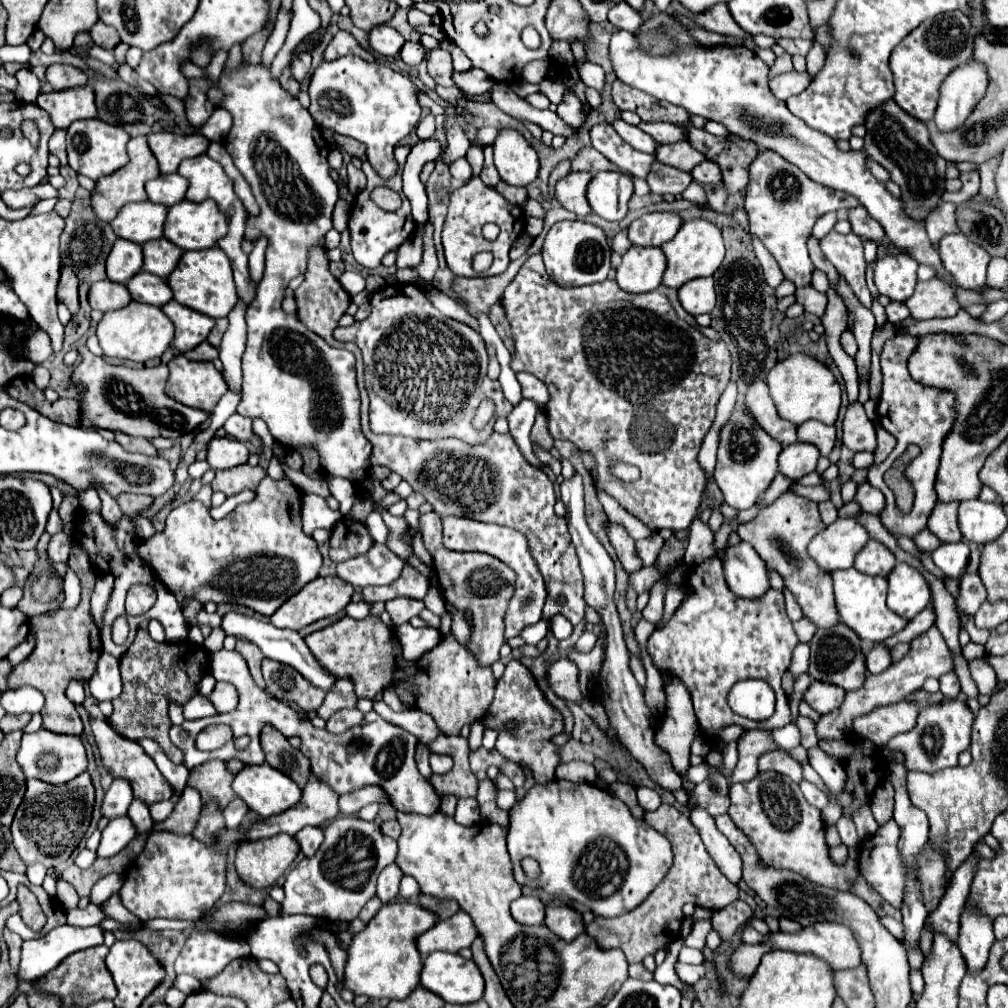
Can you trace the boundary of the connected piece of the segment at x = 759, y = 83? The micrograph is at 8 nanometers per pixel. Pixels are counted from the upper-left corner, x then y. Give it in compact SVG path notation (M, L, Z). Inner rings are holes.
M614 32L612 42L610 42L610 62L614 68L614 74L620 82L644 91L658 100L666 100L670 104L682 106L686 108L688 114L698 114L702 118L714 120L714 122L722 122L728 128L728 134L732 136L740 136L742 140L752 140L758 144L758 150L774 150L776 154L780 154L784 160L788 160L790 164L798 166L808 178L812 178L814 182L828 186L832 190L842 190L848 192L852 196L856 196L860 200L860 204L868 210L868 214L878 220L886 232L886 238L892 246L908 252L918 264L926 264L930 268L934 268L936 278L940 278L942 282L950 284L956 288L956 280L952 280L952 276L948 276L936 248L930 244L928 234L924 230L924 224L910 218L904 212L904 204L894 198L886 186L882 182L878 182L872 172L866 166L866 152L856 152L856 150L840 150L836 146L836 142L832 138L828 138L828 134L818 132L814 128L808 128L808 124L804 124L798 116L794 116L788 108L786 102L778 100L776 96L772 96L770 88L768 88L768 72L770 68L750 50L744 46L680 46L676 48L676 52L668 52L662 56L654 56L654 54L646 54L644 48L640 48L640 44L636 42L634 36L630 36L628 32Z

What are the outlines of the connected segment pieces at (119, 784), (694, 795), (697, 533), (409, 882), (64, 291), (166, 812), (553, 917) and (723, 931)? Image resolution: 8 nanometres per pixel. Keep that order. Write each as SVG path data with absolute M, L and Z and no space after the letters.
M116 778L110 786L110 790L106 792L106 798L102 804L102 814L110 820L116 816L124 816L128 812L132 798L134 798L134 794L132 794L132 786L128 784L128 780Z
M714 772L710 774L704 782L696 784L692 792L688 794L688 808L692 810L694 806L704 808L712 818L726 814L730 808L730 798L728 798L728 788L730 782L726 776Z
M698 508L698 514L690 524L690 542L688 542L688 548L686 548L686 554L684 554L684 562L688 566L690 564L700 564L708 556L716 554L714 546L712 546L714 532L708 528L706 522L700 520L700 512L702 512L702 508Z
M404 876L402 882L400 882L400 896L410 900L410 898L416 898L420 894L420 886L418 882L412 878L412 876Z
M62 262L62 272L60 272L60 284L58 284L58 294L56 294L56 300L66 304L70 314L74 316L80 308L80 302L78 302L78 280L76 280L76 274L70 272L68 264Z
M164 800L164 802L156 802L150 806L150 816L154 822L162 822L170 816L170 812L174 810L174 804L170 800Z
M548 904L544 924L562 940L574 940L580 932L584 932L582 914L566 904Z
M736 900L736 902L732 902L730 906L726 906L726 908L714 912L714 916L712 916L712 926L720 932L722 940L728 940L728 938L732 938L732 934L734 934L738 928L742 928L744 924L748 924L752 916L754 916L752 908L750 908L746 902Z

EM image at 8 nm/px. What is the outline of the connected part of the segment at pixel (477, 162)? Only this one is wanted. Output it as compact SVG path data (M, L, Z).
M470 146L470 150L466 152L466 158L472 166L472 172L474 174L480 174L482 170L482 164L484 164L484 156L482 156L482 148L480 146Z

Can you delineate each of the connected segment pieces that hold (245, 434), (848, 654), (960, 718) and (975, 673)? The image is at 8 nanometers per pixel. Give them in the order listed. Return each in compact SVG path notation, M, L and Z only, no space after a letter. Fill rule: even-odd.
M232 414L223 426L226 434L236 437L242 442L252 442L254 446L260 446L260 440L252 434L252 420L240 414Z
M838 624L834 628L826 630L816 630L814 638L810 640L810 666L808 674L818 680L818 682L828 682L844 688L846 692L860 688L866 678L866 664L864 664L864 654L860 648L860 638L856 632L852 632L848 626Z
M946 700L936 706L924 706L918 714L916 726L900 736L894 736L886 748L880 748L880 754L884 750L884 758L888 762L894 762L892 752L900 752L904 756L904 766L908 770L920 770L920 772L938 772L944 768L958 766L958 754L968 750L970 746L970 732L972 732L974 716L968 710L964 700Z
M978 658L978 660L972 660L972 662L968 662L970 664L970 672L972 672L972 680L976 682L976 686L978 686L978 694L982 696L982 694L992 694L992 688L996 686L996 672L982 660L982 658Z

